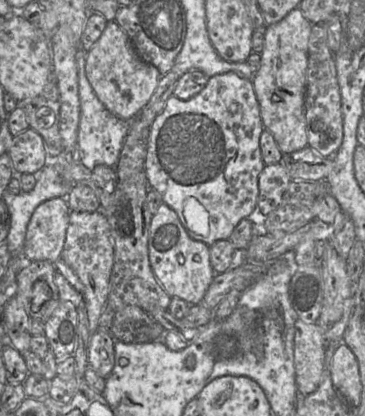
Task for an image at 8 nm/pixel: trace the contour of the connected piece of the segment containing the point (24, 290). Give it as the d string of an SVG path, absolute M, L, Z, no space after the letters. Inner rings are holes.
M27 261L17 274L17 292L16 297L22 304L25 312L33 320L45 322L48 318L41 314L40 307L34 306L31 299L31 293L34 283L37 280L45 281L51 289L51 299L58 300L58 288L54 283L54 274L56 268L53 263L49 261Z

